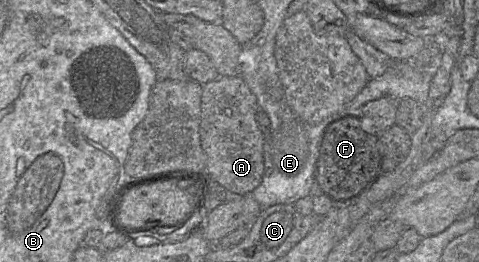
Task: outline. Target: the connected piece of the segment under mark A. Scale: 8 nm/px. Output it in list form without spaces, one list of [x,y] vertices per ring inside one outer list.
[[[220,76],[203,84],[199,135],[201,147],[206,155],[206,176],[233,194],[250,194],[262,181],[263,133],[256,121],[258,110],[256,96],[240,76]]]

